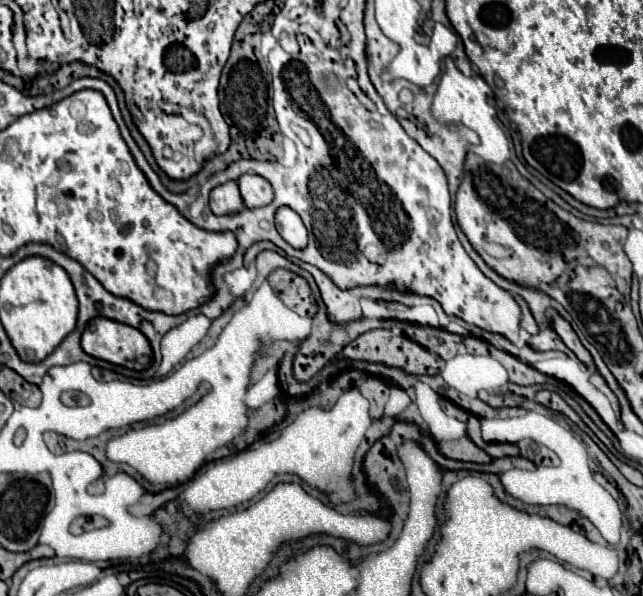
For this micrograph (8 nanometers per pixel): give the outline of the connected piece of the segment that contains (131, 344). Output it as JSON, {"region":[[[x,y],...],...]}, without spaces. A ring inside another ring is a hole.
{"region":[[[97,317],[97,319],[87,323],[83,337],[81,337],[81,347],[91,357],[97,357],[97,359],[103,359],[103,361],[109,361],[113,365],[127,367],[127,369],[133,369],[133,371],[143,371],[153,363],[151,345],[139,329],[111,321],[111,319],[103,319],[103,317]]]}

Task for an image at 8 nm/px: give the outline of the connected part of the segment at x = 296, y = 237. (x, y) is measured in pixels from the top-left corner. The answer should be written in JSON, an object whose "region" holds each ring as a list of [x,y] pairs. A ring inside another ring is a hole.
{"region":[[[281,207],[275,215],[275,225],[277,225],[279,235],[293,249],[305,249],[307,247],[307,229],[295,211],[291,211],[289,207]]]}

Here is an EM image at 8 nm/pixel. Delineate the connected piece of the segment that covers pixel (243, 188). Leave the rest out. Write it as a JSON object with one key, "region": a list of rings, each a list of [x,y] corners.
{"region":[[[241,175],[237,185],[247,209],[259,209],[273,201],[271,185],[259,175]]]}

